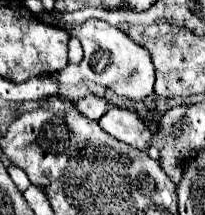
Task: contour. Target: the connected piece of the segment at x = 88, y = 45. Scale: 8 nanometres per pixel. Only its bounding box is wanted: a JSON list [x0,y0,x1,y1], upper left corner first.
[48,20,155,100]

